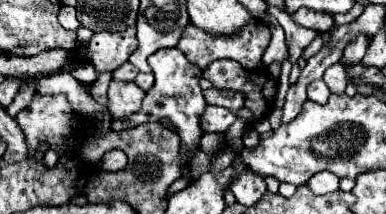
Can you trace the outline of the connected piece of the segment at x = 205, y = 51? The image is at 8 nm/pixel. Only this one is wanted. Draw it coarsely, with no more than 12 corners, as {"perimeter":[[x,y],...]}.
{"perimeter":[[251,19],[215,37],[187,25],[177,49],[199,69],[215,59],[259,69],[269,27]]}

